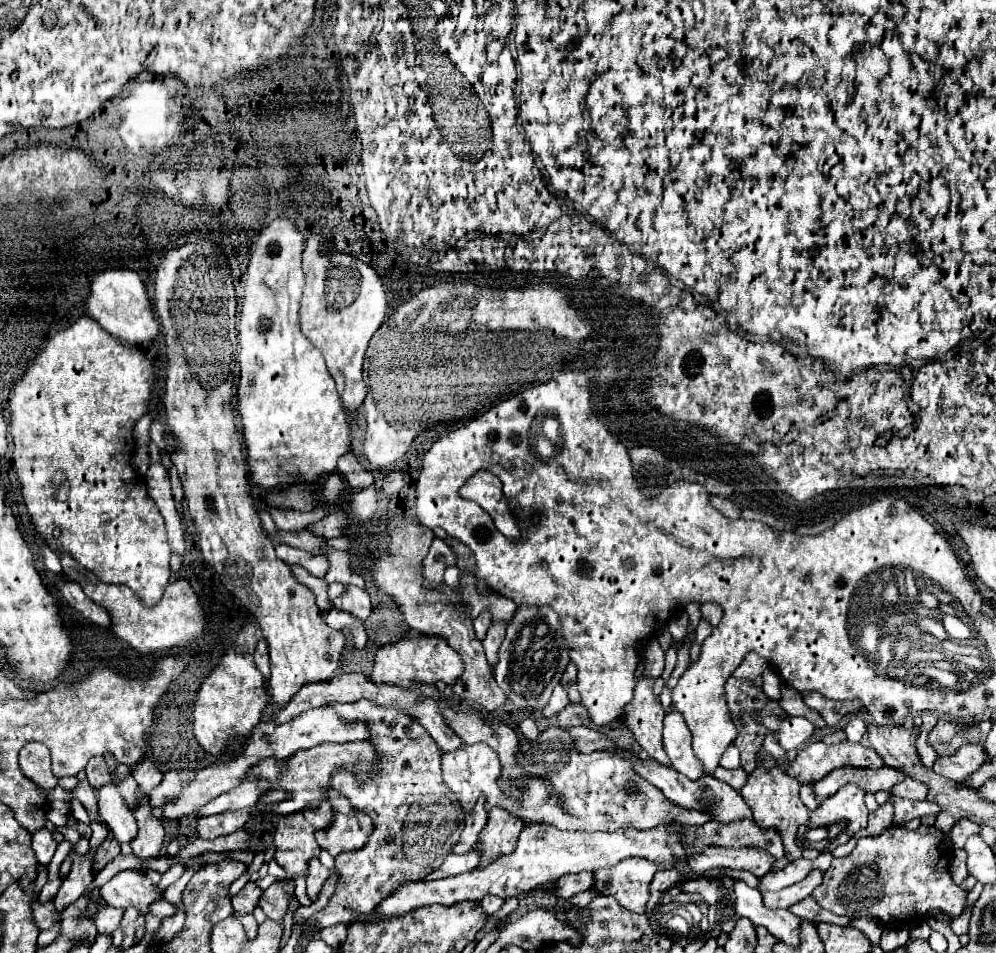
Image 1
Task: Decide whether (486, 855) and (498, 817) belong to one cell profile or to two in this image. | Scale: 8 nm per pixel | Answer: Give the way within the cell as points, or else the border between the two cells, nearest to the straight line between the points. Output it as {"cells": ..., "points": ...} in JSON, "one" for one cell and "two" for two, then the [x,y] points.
{"cells":"one","points":[[490,836]]}

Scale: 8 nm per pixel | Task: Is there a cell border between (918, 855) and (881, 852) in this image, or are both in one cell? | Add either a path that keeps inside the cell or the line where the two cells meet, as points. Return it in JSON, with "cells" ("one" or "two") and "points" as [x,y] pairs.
{"cells":"one","points":[[901,845]]}

